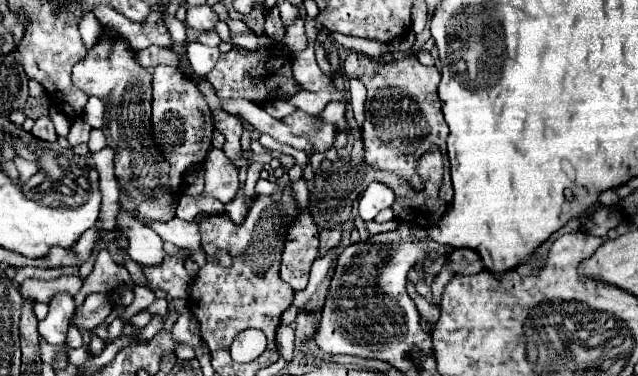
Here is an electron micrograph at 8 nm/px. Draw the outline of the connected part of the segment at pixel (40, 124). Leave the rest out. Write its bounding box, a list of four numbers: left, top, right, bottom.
[31,117,57,141]

